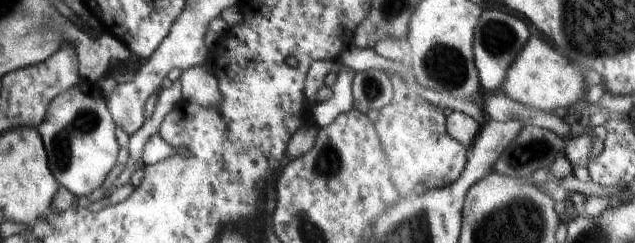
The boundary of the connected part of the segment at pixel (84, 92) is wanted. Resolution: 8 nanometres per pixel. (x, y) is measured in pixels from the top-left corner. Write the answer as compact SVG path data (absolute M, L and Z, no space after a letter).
M79 82L49 103L45 118L36 129L42 136L49 170L71 194L89 196L113 170L120 149L115 139L115 126L96 83Z

